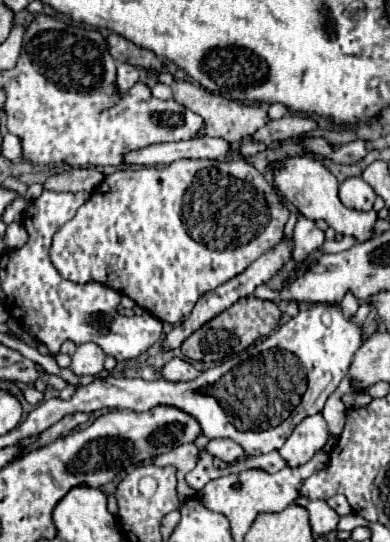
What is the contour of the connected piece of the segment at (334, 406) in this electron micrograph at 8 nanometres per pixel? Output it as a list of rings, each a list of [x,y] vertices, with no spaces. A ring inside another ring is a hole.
[[[349,378],[341,380],[341,384],[337,386],[337,390],[333,392],[333,396],[329,396],[329,400],[325,402],[325,408],[321,410],[327,426],[329,426],[329,432],[333,436],[339,436],[343,426],[345,426],[345,404],[343,404],[343,394],[347,394],[351,390],[351,384],[349,384]]]

